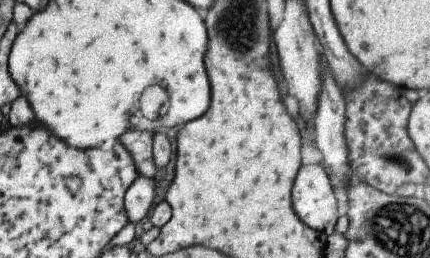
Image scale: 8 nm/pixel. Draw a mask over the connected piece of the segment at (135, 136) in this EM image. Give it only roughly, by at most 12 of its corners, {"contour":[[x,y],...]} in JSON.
{"contour":[[126,131],[120,144],[137,174],[153,178],[152,133]]}

